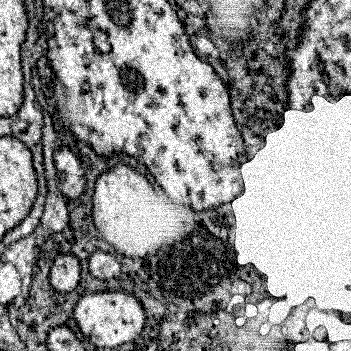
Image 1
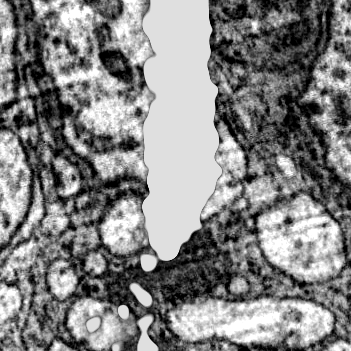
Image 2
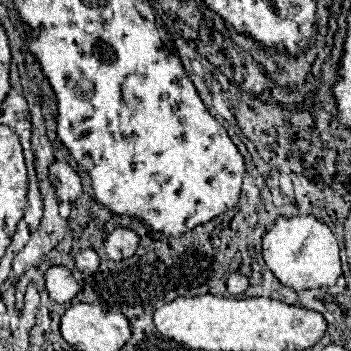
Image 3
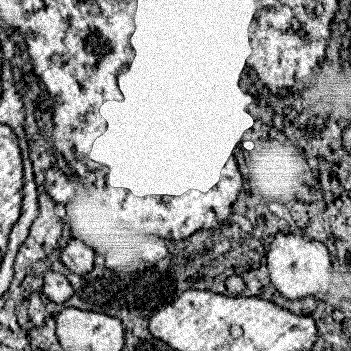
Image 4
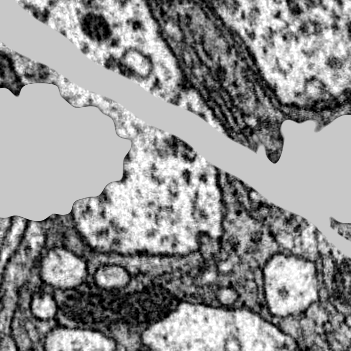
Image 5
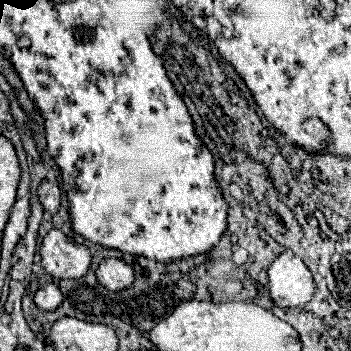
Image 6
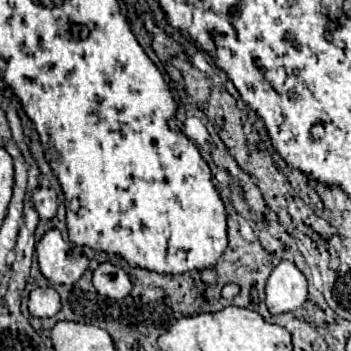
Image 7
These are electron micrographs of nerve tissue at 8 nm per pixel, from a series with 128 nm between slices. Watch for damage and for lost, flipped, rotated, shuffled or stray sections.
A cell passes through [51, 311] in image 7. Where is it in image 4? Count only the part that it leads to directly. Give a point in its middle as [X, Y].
[56, 287]

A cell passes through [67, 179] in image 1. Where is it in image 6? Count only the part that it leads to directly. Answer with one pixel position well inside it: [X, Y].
[49, 193]

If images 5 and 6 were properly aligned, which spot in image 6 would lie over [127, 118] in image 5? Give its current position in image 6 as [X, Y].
[133, 107]

